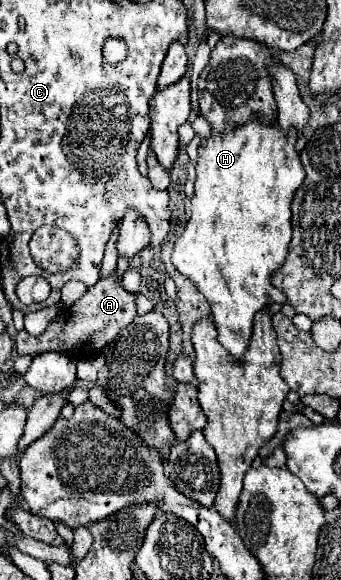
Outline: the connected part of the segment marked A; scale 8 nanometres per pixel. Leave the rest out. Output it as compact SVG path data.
M112 274L106 280L98 280L96 286L88 288L86 294L80 298L76 308L64 308L62 314L54 318L54 322L40 334L40 336L30 336L26 330L20 330L16 334L16 352L36 356L40 352L50 352L50 350L60 350L60 352L100 352L106 344L110 344L118 332L132 322L136 316L136 304L134 296L126 292L118 282L116 274Z

